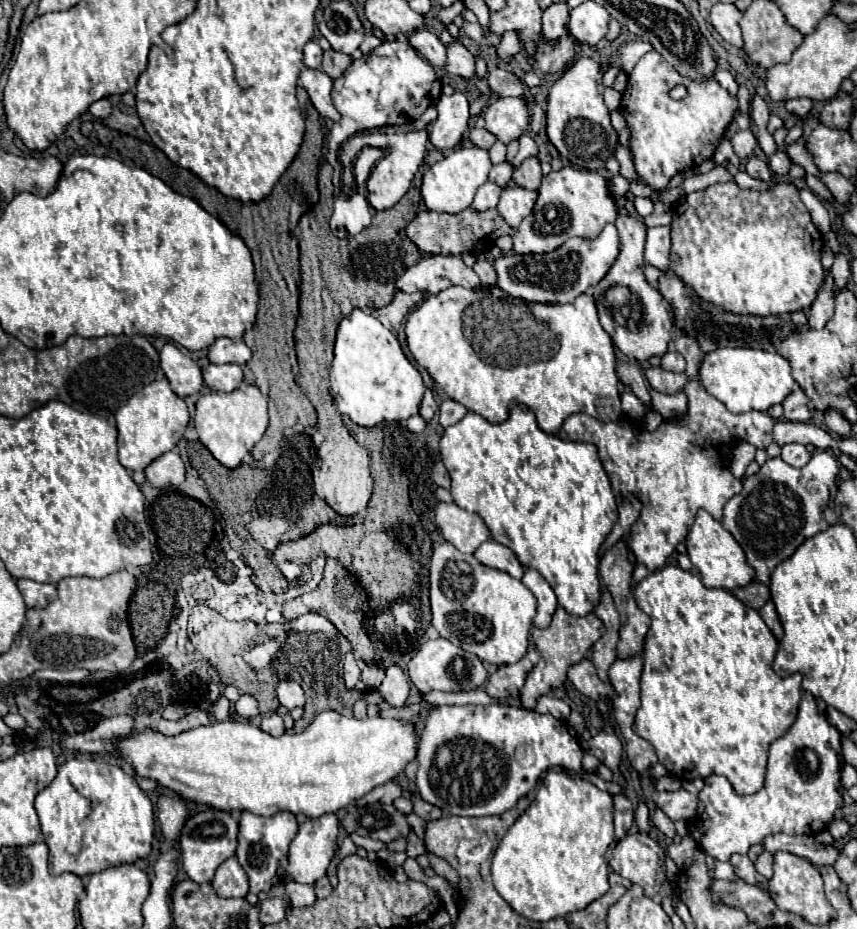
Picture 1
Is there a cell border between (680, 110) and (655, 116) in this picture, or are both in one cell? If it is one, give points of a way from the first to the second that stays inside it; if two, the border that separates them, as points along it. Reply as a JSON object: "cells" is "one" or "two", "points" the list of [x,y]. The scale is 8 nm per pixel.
{"cells":"one","points":[[684,117]]}

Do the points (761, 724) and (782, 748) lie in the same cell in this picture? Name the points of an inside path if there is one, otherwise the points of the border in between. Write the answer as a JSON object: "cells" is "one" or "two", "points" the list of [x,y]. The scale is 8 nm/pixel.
{"cells":"two","points":[[704,780],[709,775],[724,775],[739,795],[754,795],[758,793],[764,785],[770,746],[779,737],[783,737],[795,722],[803,691]]}

